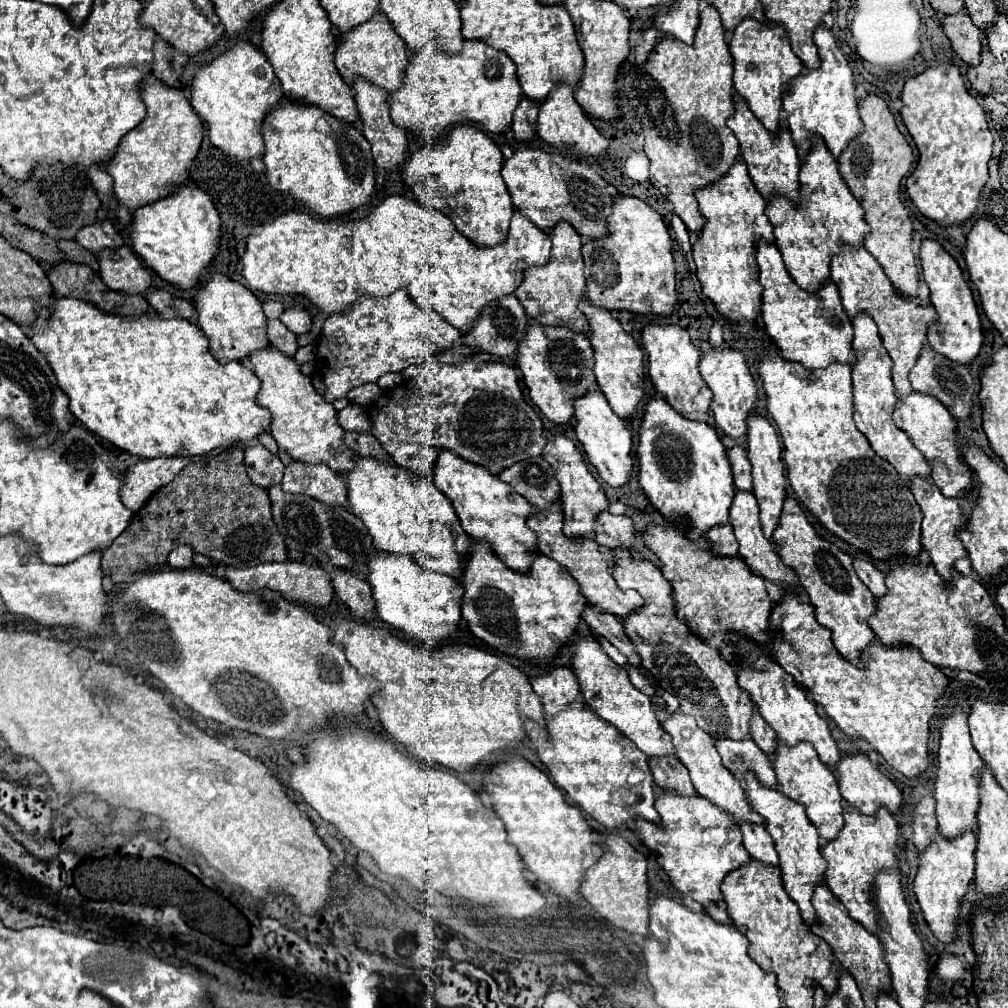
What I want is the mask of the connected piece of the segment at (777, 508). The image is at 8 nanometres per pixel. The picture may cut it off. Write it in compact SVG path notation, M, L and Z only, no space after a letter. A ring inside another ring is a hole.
M753 414L753 416L749 416L747 426L749 426L747 458L753 466L753 494L759 502L759 508L761 508L763 534L767 536L767 540L773 542L773 530L779 526L779 516L781 516L781 508L785 502L785 488L787 488L785 468L783 468L783 460L781 460L781 444L779 444L777 430L771 426L769 420Z

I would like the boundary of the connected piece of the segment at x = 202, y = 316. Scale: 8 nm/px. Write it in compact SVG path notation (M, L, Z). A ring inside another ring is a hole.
M213 274L211 280L199 290L195 298L197 308L197 322L199 328L205 332L205 336L211 340L209 352L221 362L243 362L253 354L253 350L263 350L269 346L267 338L267 316L263 314L261 302L255 298L253 292L249 292L239 282L233 282L225 278L223 274Z

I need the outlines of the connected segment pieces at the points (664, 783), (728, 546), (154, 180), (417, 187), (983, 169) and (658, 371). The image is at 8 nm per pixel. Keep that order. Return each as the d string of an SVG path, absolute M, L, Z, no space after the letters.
M675 756L651 758L649 766L655 778L655 784L661 786L665 792L677 792L677 794L687 794L687 796L695 794L687 768Z
M715 526L707 532L709 550L715 556L737 556L737 540L731 526Z
M149 76L143 82L141 98L147 106L147 118L121 138L113 160L107 164L107 172L115 182L117 202L131 214L145 204L173 194L189 180L189 168L203 140L201 118L195 116L189 100L179 88L169 88L155 76Z
M459 124L459 126L451 128L449 138L435 142L431 146L431 150L415 152L409 158L409 162L403 166L403 178L405 178L407 186L415 192L419 202L447 214L453 220L453 224L461 236L465 236L467 240L471 240L477 246L491 248L495 244L505 242L509 222L513 216L513 202L511 202L507 186L501 178L501 168L503 168L503 154L497 148L497 144L481 130Z
M941 64L941 66L925 70L923 74L915 78L909 78L905 82L901 100L903 100L903 108L901 108L903 124L909 130L919 150L917 168L907 178L907 194L925 218L937 222L943 228L959 226L975 216L979 194L989 180L987 162L991 158L993 136L985 120L985 112L977 104L977 100L967 92L963 78L959 74L959 68L955 64Z
M647 326L641 336L643 348L649 358L649 376L653 380L655 390L669 402L669 406L681 416L705 422L711 420L711 398L713 392L707 388L705 380L699 374L699 358L701 352L693 346L689 334L679 326Z

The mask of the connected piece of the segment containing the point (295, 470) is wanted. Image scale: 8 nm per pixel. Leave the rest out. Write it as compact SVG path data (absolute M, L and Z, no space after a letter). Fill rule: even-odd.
M291 462L285 468L285 476L281 482L283 492L291 494L307 494L327 506L347 506L347 486L341 474L335 474L325 464L303 464Z

